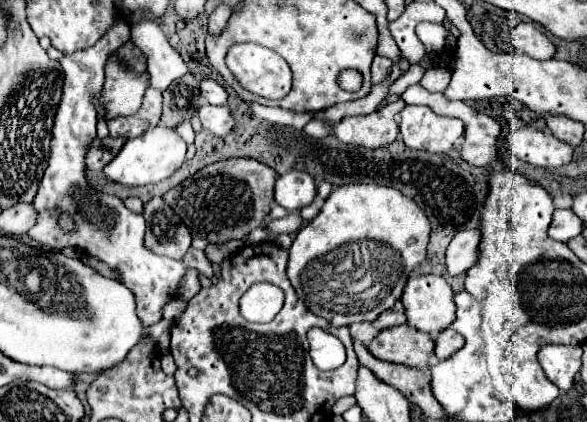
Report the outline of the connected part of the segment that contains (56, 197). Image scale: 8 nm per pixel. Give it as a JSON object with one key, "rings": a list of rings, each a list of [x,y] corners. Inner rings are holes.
{"rings":[[[119,20],[117,26],[109,28],[107,34],[91,48],[87,50],[77,50],[75,54],[63,56],[61,66],[65,72],[65,84],[63,84],[63,102],[59,104],[57,116],[55,116],[55,128],[53,128],[53,142],[51,142],[51,156],[49,156],[49,166],[45,170],[45,176],[41,180],[39,192],[33,200],[35,208],[39,210],[39,222],[27,232],[33,240],[51,246],[55,250],[63,250],[67,246],[77,248],[87,252],[93,258],[99,258],[107,262],[109,266],[117,268],[123,276],[123,284],[135,294],[137,302],[137,316],[145,326],[155,324],[161,320],[161,308],[165,302],[175,298],[177,286],[185,272],[189,268],[197,270],[209,270],[209,278],[213,276],[211,262],[207,260],[203,250],[191,248],[183,260],[171,260],[167,256],[157,256],[153,254],[143,238],[145,238],[145,220],[143,216],[131,212],[125,208],[123,200],[111,194],[97,192],[89,188],[85,180],[85,154],[87,154],[87,144],[93,142],[95,138],[95,110],[91,104],[91,98],[103,88],[103,78],[105,78],[105,60],[107,54],[123,46],[131,38],[129,26]],[[55,208],[67,210],[75,222],[77,230],[67,234],[59,230],[59,224],[55,222]]]}

